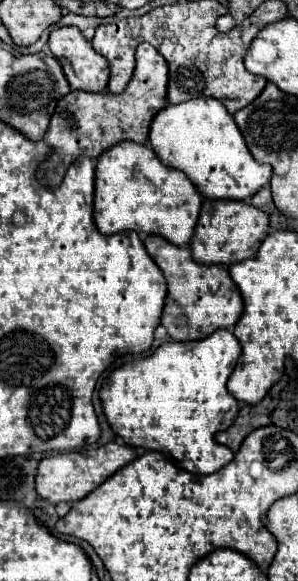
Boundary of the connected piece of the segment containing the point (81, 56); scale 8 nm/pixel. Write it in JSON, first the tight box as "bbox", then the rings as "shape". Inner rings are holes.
{"bbox":[49,27,109,93],"shape":[[[59,27],[49,35],[49,51],[61,63],[71,89],[101,93],[109,83],[109,63],[95,53],[77,27]]]}

